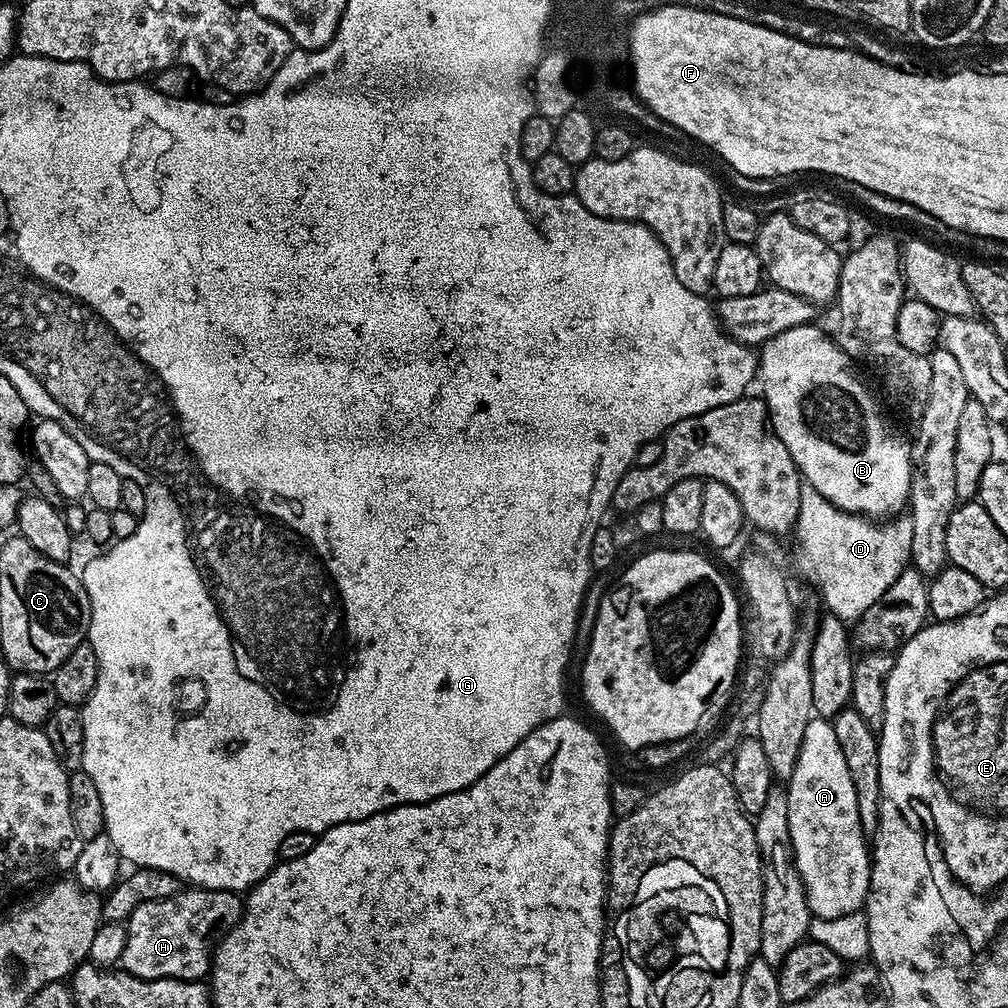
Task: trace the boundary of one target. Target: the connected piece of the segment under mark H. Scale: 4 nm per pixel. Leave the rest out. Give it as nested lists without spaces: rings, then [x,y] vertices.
[[[195,886],[187,890],[181,890],[175,896],[166,897],[165,900],[142,902],[142,906],[138,906],[138,910],[134,910],[134,914],[128,917],[128,937],[125,938],[124,949],[120,952],[119,967],[123,971],[143,980],[203,981],[209,975],[213,965],[212,954],[220,937],[240,920],[244,914],[244,906],[241,897],[234,892]]]

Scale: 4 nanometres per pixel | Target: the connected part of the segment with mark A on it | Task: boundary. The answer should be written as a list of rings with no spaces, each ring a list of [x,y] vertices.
[[[813,718],[806,726],[806,734],[802,734],[802,746],[798,750],[798,760],[794,762],[794,774],[790,774],[786,782],[786,791],[790,806],[788,821],[792,857],[796,860],[796,869],[804,883],[806,902],[813,917],[842,918],[842,914],[861,911],[868,899],[868,883],[872,873],[870,844],[858,818],[858,794],[850,779],[850,769],[846,767],[842,746],[838,746],[831,719]]]

